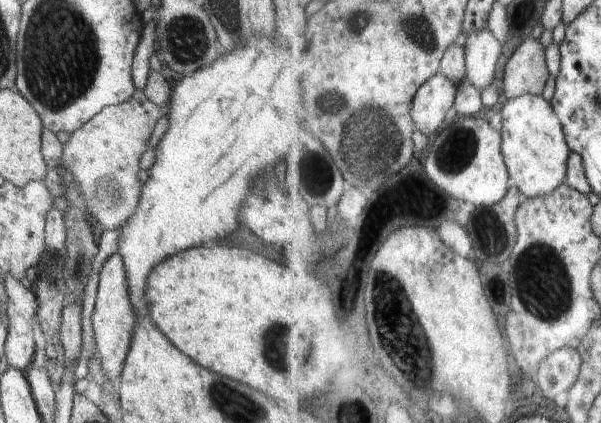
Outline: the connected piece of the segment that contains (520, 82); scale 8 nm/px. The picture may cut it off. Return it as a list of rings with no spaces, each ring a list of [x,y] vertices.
[[[530,37],[509,60],[505,68],[508,100],[523,94],[543,95],[551,78],[547,51],[540,40]]]

